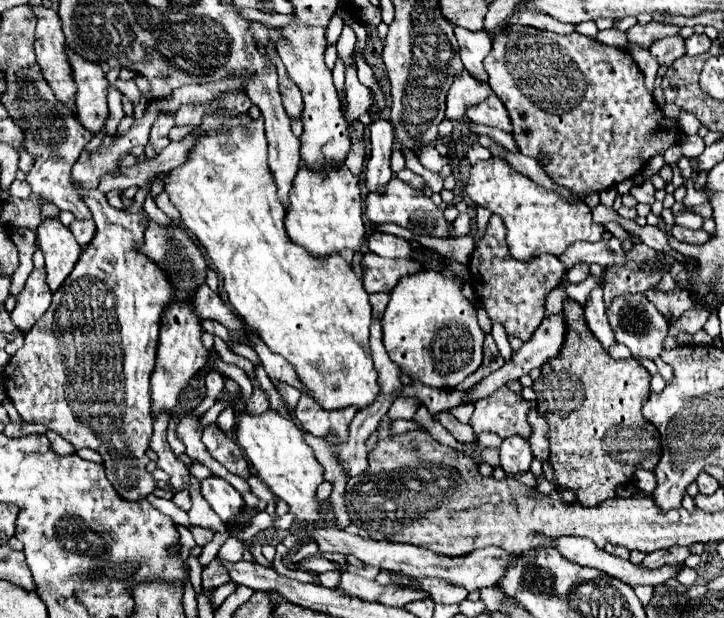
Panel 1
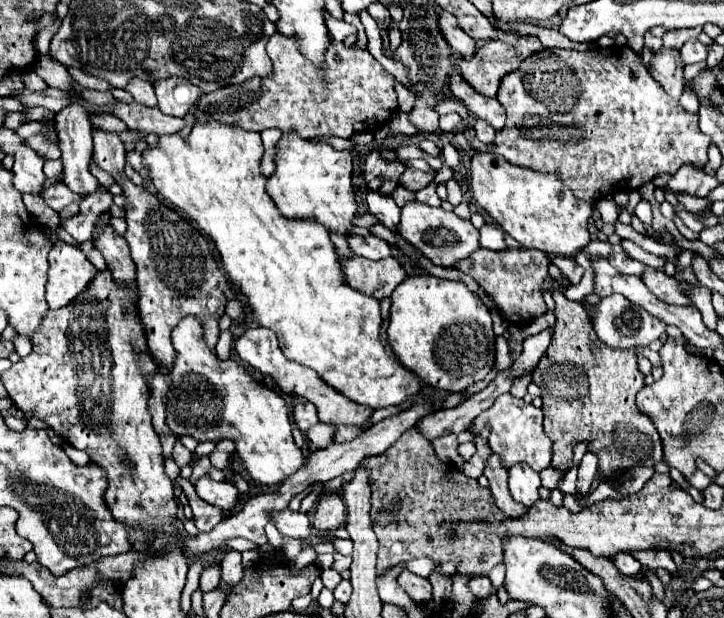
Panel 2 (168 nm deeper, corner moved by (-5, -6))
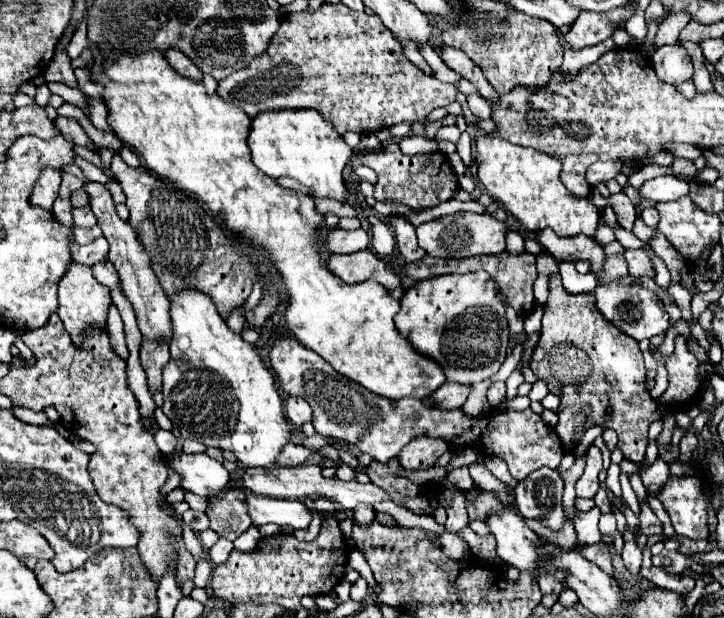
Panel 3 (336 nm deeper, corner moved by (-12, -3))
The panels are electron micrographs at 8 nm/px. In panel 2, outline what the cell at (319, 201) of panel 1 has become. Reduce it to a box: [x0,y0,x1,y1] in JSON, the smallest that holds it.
[267,132,357,234]

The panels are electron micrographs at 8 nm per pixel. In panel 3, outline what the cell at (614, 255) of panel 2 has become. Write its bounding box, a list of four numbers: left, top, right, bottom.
[600,255,628,283]

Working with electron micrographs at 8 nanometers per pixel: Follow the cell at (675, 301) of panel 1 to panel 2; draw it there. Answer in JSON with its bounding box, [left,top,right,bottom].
[641,268,691,306]

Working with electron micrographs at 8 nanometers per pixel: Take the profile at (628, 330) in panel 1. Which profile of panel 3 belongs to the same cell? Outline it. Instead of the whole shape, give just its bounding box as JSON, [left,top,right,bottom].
[594,285,668,341]

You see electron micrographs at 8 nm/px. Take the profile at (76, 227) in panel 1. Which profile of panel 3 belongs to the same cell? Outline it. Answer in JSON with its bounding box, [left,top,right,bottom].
[72,207,96,229]

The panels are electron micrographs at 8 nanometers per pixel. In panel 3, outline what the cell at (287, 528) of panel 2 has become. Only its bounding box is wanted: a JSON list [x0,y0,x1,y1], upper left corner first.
[246,493,312,529]

